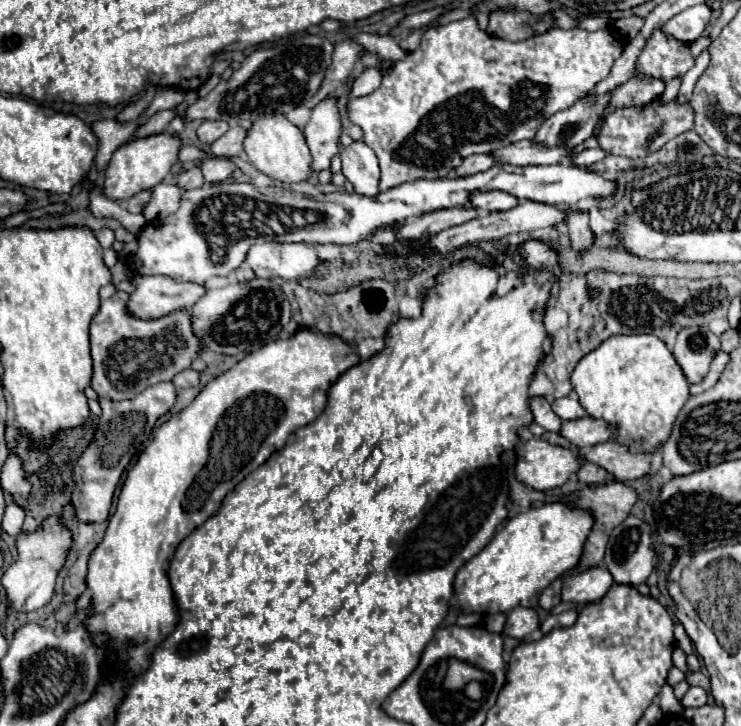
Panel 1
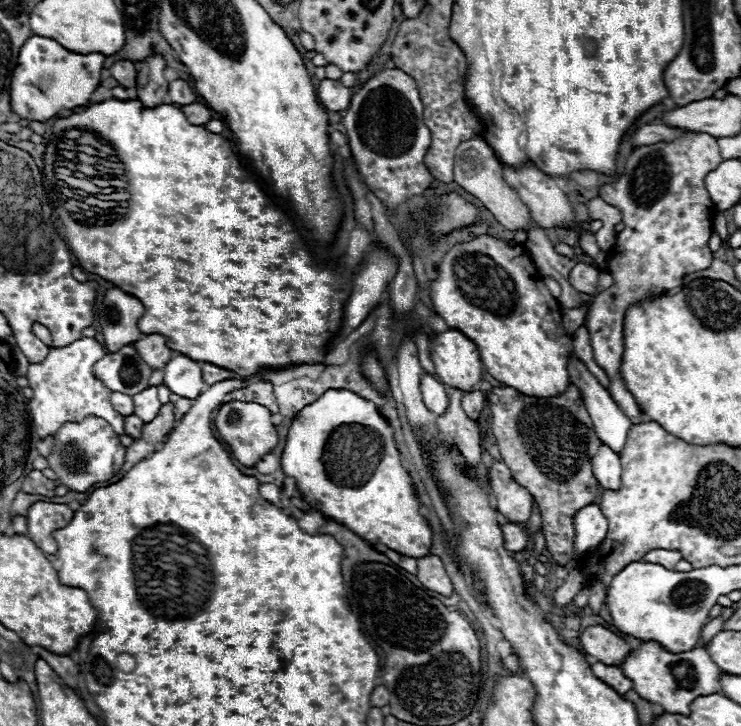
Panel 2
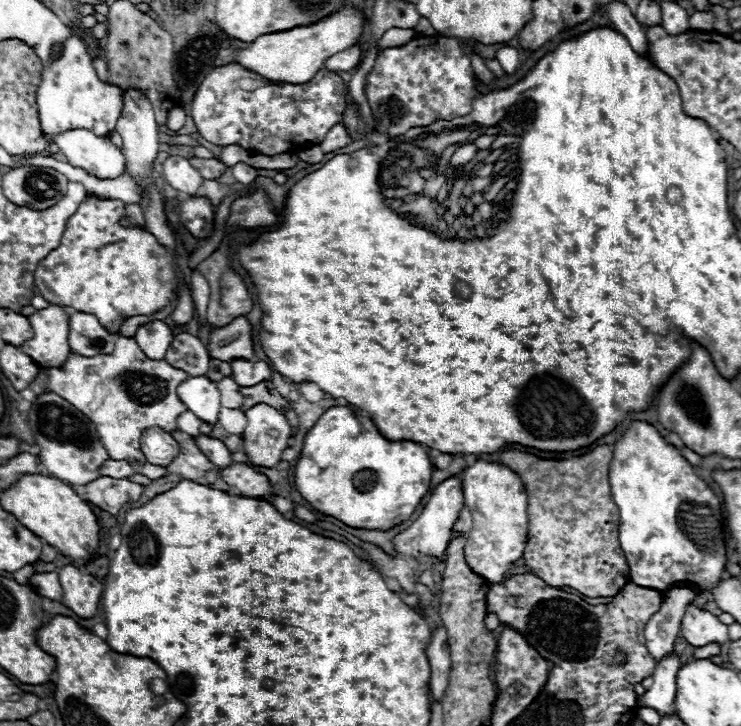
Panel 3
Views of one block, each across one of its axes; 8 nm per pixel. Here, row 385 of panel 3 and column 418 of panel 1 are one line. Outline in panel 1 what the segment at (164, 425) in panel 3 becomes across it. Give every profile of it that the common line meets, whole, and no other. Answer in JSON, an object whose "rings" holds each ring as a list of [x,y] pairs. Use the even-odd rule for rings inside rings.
{"rings":[[[468,16],[468,18],[464,18],[464,20],[456,20],[456,22],[450,22],[450,24],[442,24],[442,26],[430,26],[426,32],[424,32],[424,36],[422,36],[422,42],[420,42],[422,46],[418,48],[418,50],[414,50],[414,52],[408,52],[406,54],[406,58],[404,60],[400,60],[400,62],[396,62],[394,66],[392,66],[392,72],[388,72],[388,76],[384,76],[382,78],[382,84],[380,84],[380,88],[378,90],[374,90],[372,94],[368,94],[368,96],[360,96],[360,98],[354,98],[354,96],[350,96],[350,100],[348,100],[348,106],[346,106],[346,110],[348,110],[348,118],[352,120],[352,124],[358,124],[362,130],[364,130],[364,142],[374,150],[374,154],[378,156],[378,162],[380,162],[380,192],[386,192],[388,188],[394,188],[394,186],[400,186],[400,184],[406,184],[408,180],[420,180],[420,178],[424,178],[424,180],[438,180],[438,178],[444,178],[444,176],[448,176],[448,172],[452,170],[452,168],[456,168],[466,156],[472,156],[472,154],[488,154],[488,152],[494,152],[494,150],[498,150],[498,148],[504,148],[504,146],[508,146],[508,144],[514,144],[514,142],[520,142],[520,140],[526,140],[526,138],[534,138],[534,134],[536,134],[536,130],[540,128],[540,124],[548,118],[548,116],[552,116],[552,114],[556,114],[556,112],[560,112],[560,110],[564,110],[564,108],[568,108],[568,106],[572,106],[578,98],[582,98],[584,94],[588,94],[600,80],[604,80],[606,76],[608,76],[608,72],[610,72],[610,68],[612,68],[612,64],[614,64],[614,60],[620,56],[620,52],[624,50],[624,36],[614,28],[606,28],[606,30],[596,30],[596,32],[588,32],[588,30],[582,30],[582,28],[572,28],[572,30],[562,30],[562,28],[552,28],[552,30],[548,30],[546,34],[542,34],[542,36],[534,36],[534,38],[530,38],[530,40],[524,40],[524,42],[508,42],[508,40],[500,40],[500,38],[496,38],[496,36],[488,36],[484,30],[480,30],[480,26],[478,26],[478,22],[476,22],[476,18],[474,16]]]}

